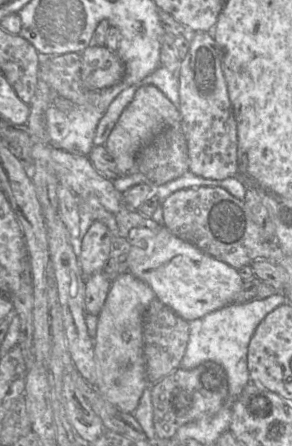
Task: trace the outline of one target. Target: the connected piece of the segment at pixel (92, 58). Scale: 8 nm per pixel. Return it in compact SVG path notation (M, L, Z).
M92 43L81 52L81 80L89 90L102 90L118 83L125 66L116 52Z

